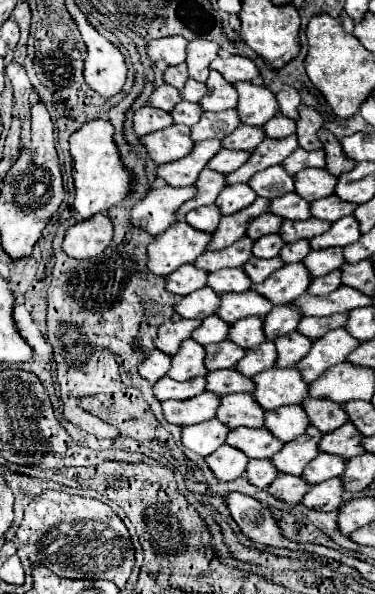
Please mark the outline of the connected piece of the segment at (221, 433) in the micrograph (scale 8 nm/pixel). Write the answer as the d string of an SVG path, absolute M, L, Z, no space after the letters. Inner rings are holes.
M208 419L204 423L182 427L182 443L184 447L206 457L226 443L228 431L230 429L226 425L220 425L220 421Z

